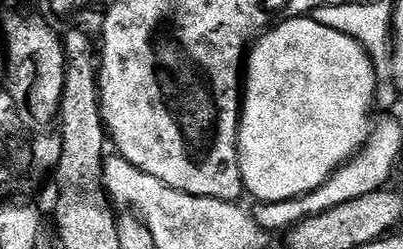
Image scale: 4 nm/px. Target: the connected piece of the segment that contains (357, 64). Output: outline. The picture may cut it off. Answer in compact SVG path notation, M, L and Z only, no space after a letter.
M298 16L295 18L287 18L280 25L275 28L275 26L269 27L265 31L264 35L259 37L253 43L247 57L246 57L246 67L242 73L242 107L240 109L240 169L242 170L242 182L244 183L245 193L250 197L253 196L253 201L263 202L266 204L277 204L278 202L286 202L287 200L295 200L298 196L308 196L314 190L318 190L323 184L332 177L336 169L342 164L347 164L365 144L368 143L368 134L370 131L370 119L368 120L368 115L374 112L374 101L376 99L376 71L372 65L372 59L366 54L366 50L362 47L357 40L350 38L346 34L342 34L338 30L330 30L330 26L322 26L316 20L309 18L308 16Z

